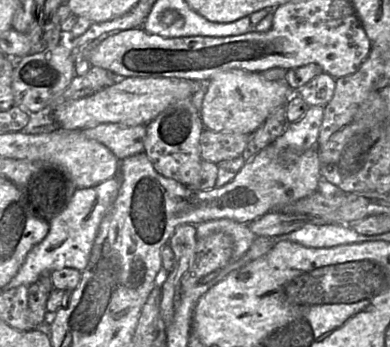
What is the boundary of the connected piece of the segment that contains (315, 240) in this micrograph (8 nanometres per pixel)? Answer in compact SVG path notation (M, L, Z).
M349 224L308 225L301 229L272 239L273 246L279 241L291 241L311 248L331 248L339 245L362 242L369 238L361 235Z

